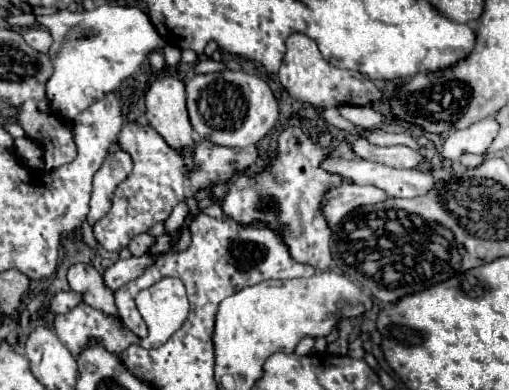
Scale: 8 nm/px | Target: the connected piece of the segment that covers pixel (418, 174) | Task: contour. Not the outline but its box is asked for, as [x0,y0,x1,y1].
[323,140,435,198]

